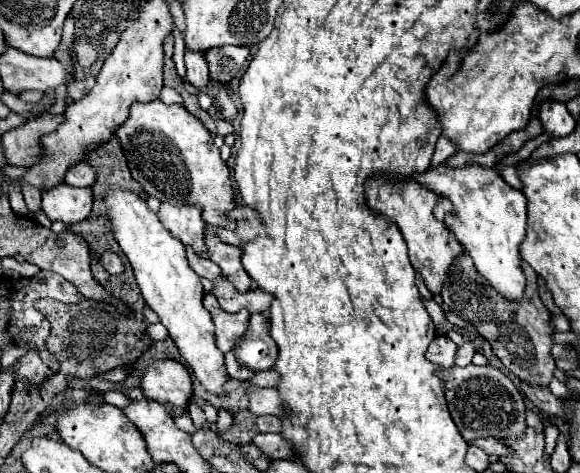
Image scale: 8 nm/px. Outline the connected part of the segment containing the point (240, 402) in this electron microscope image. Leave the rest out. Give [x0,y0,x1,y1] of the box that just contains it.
[220,379,248,413]

